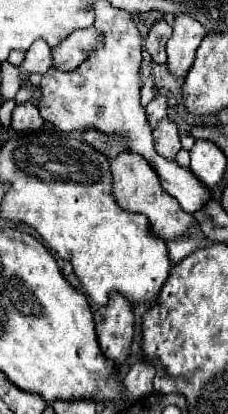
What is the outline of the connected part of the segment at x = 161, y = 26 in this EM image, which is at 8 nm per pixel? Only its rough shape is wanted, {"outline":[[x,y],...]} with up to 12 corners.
{"outline":[[159,20],[145,40],[145,48],[157,64],[167,64],[165,44],[171,24]]}

